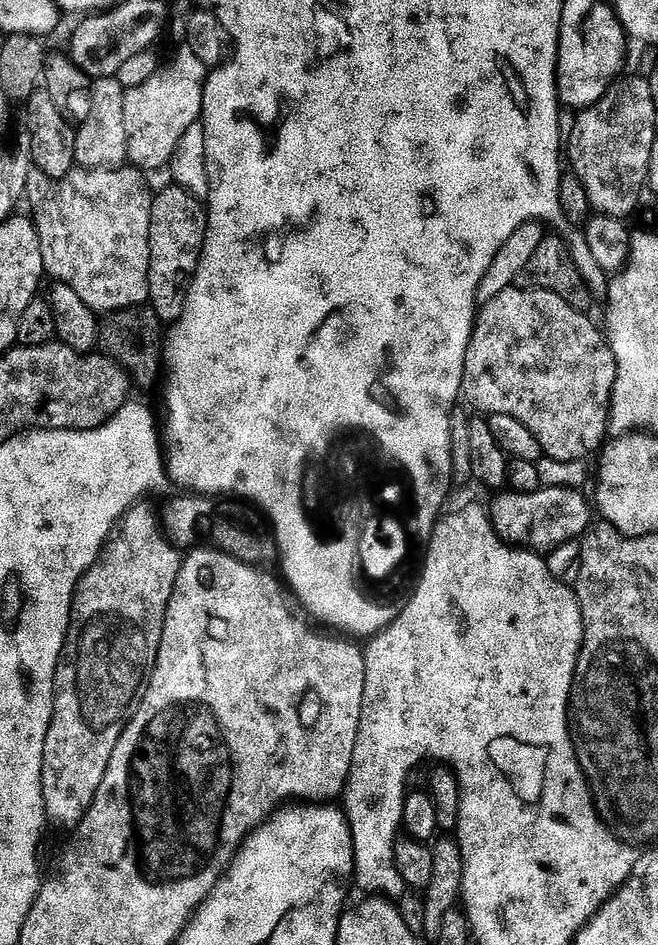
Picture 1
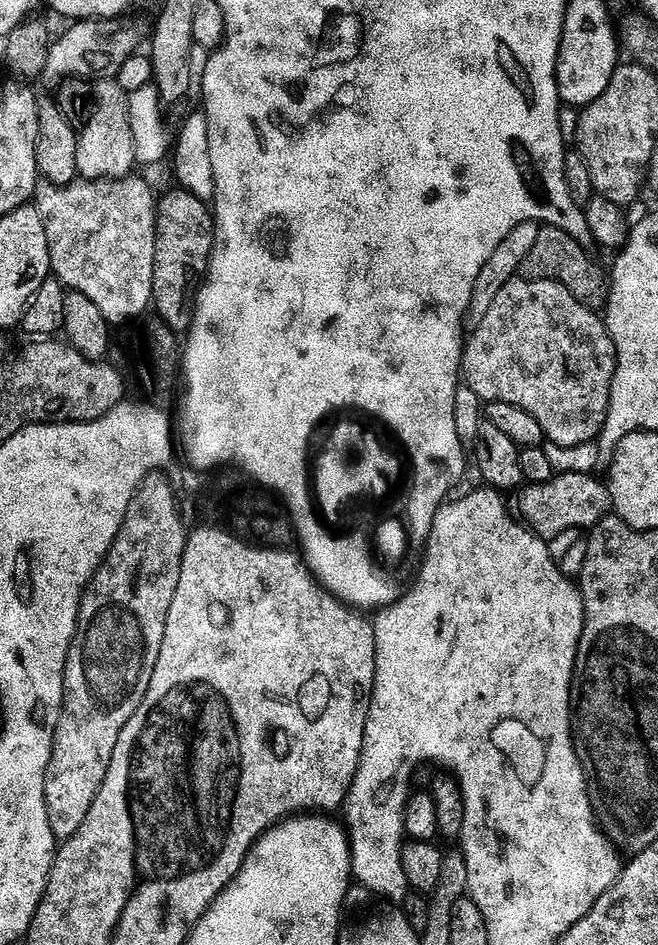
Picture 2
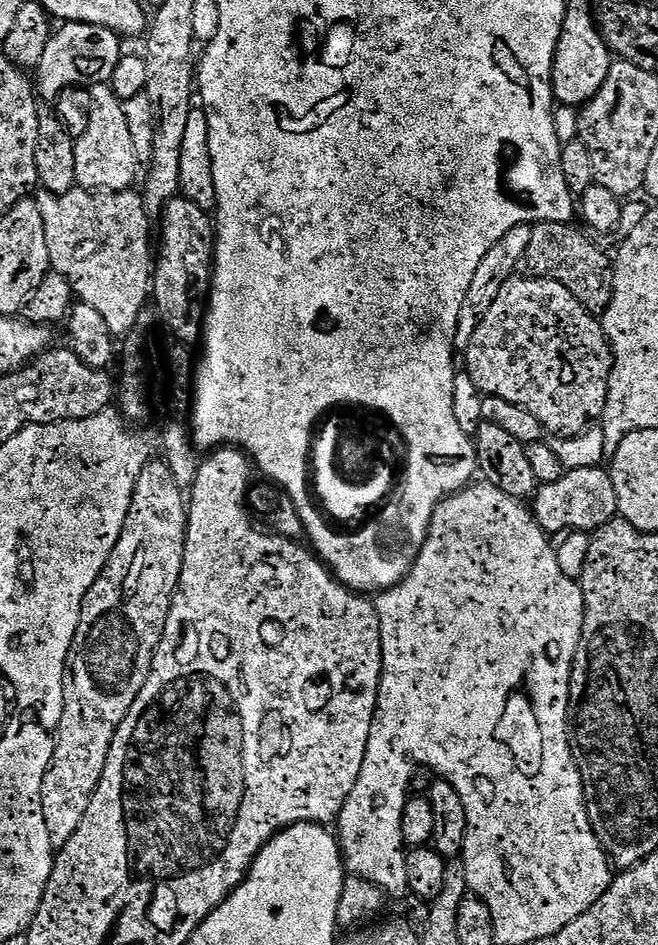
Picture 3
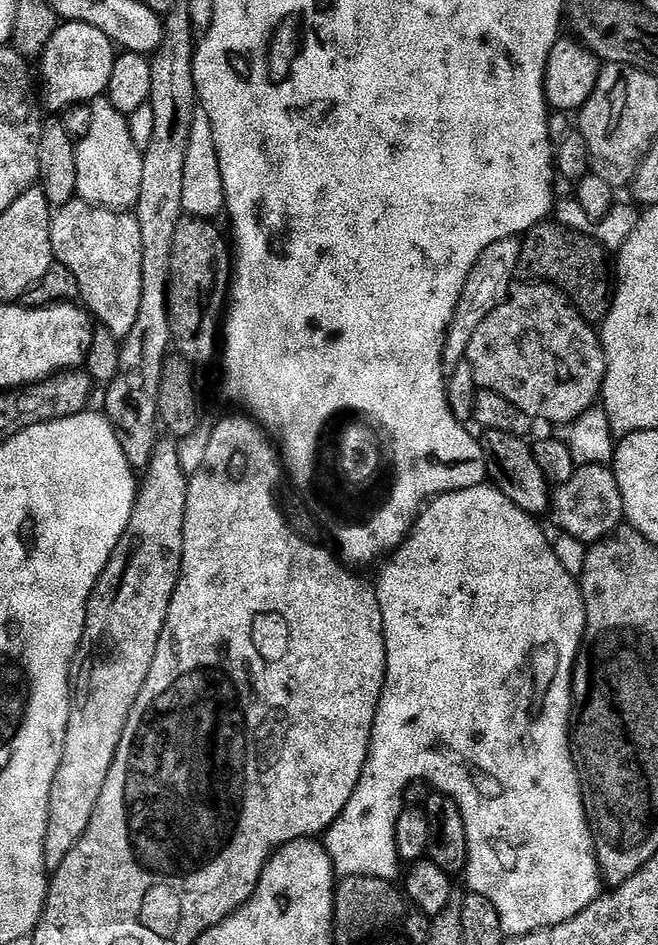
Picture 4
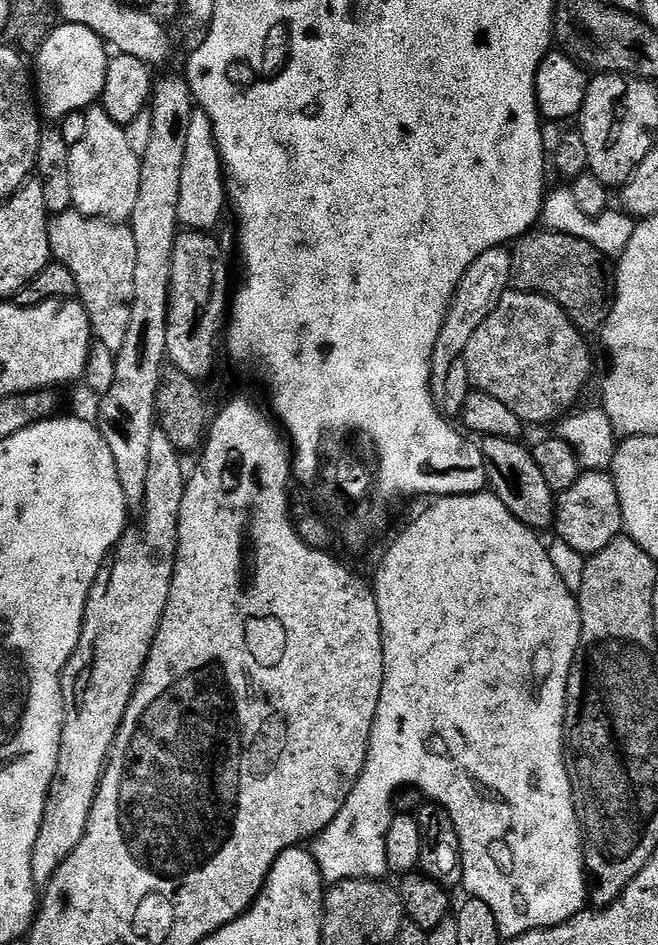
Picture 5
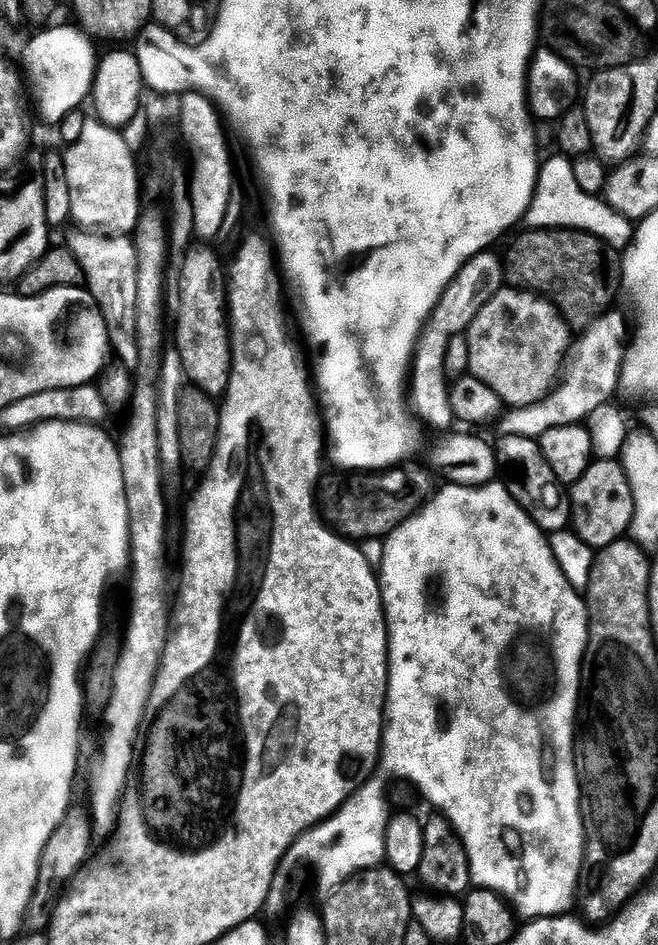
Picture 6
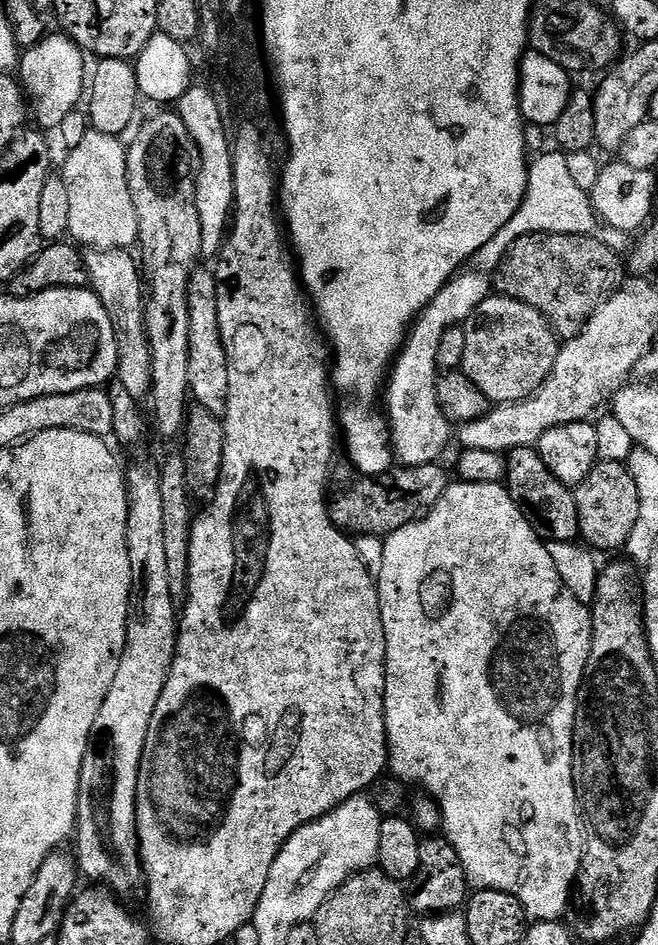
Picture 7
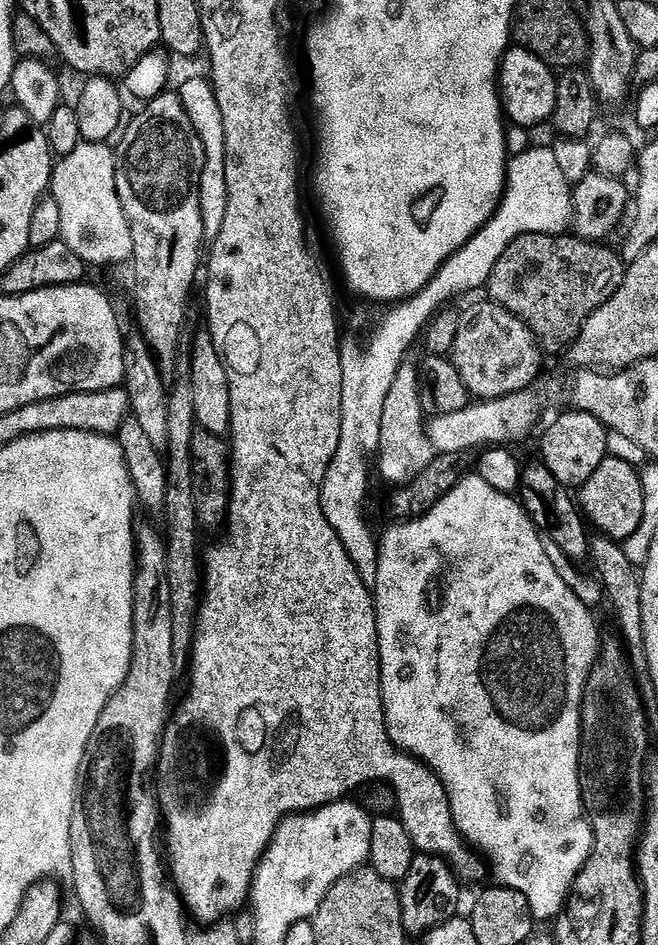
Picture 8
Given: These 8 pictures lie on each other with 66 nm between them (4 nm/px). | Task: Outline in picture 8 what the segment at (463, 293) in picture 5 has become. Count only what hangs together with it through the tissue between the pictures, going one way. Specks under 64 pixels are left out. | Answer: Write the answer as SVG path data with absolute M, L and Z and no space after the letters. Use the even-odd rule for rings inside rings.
M411 363L401 364L390 394L386 394L386 406L382 409L382 438L380 439L380 476L391 486L409 484L426 466L430 466L432 443L425 432L426 411L420 400L422 393L422 376Z

